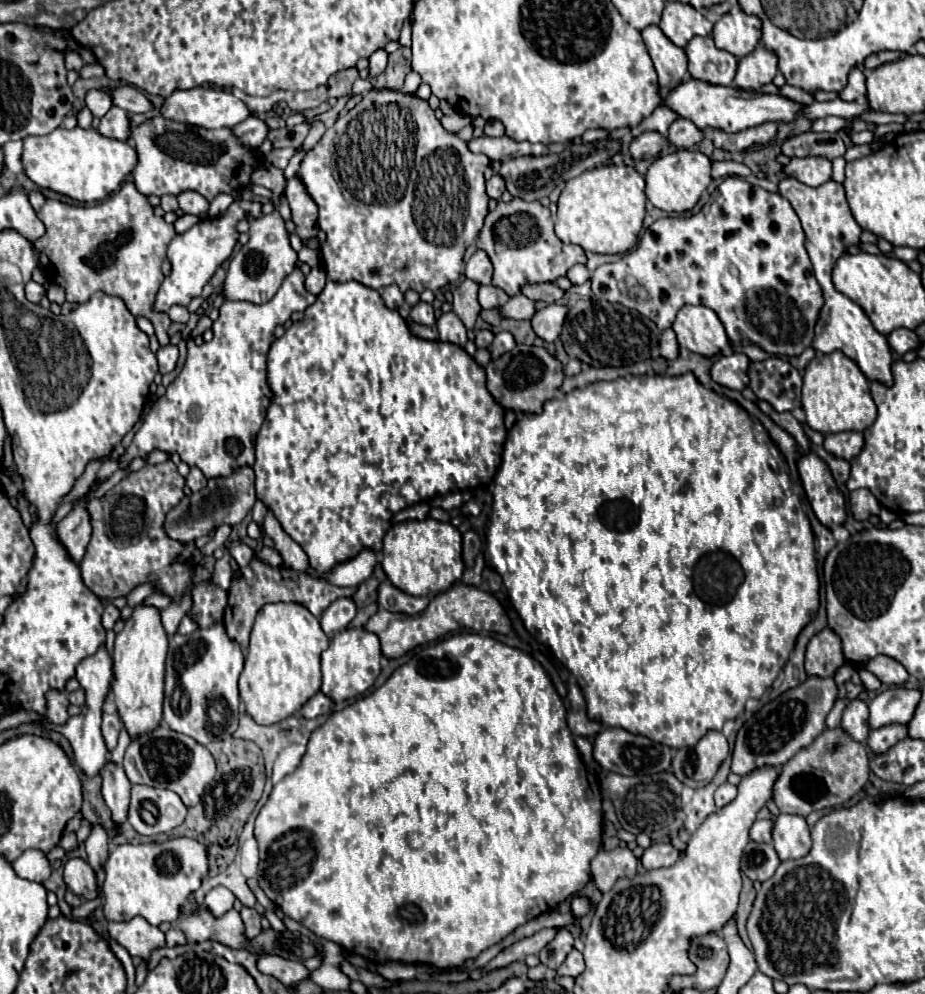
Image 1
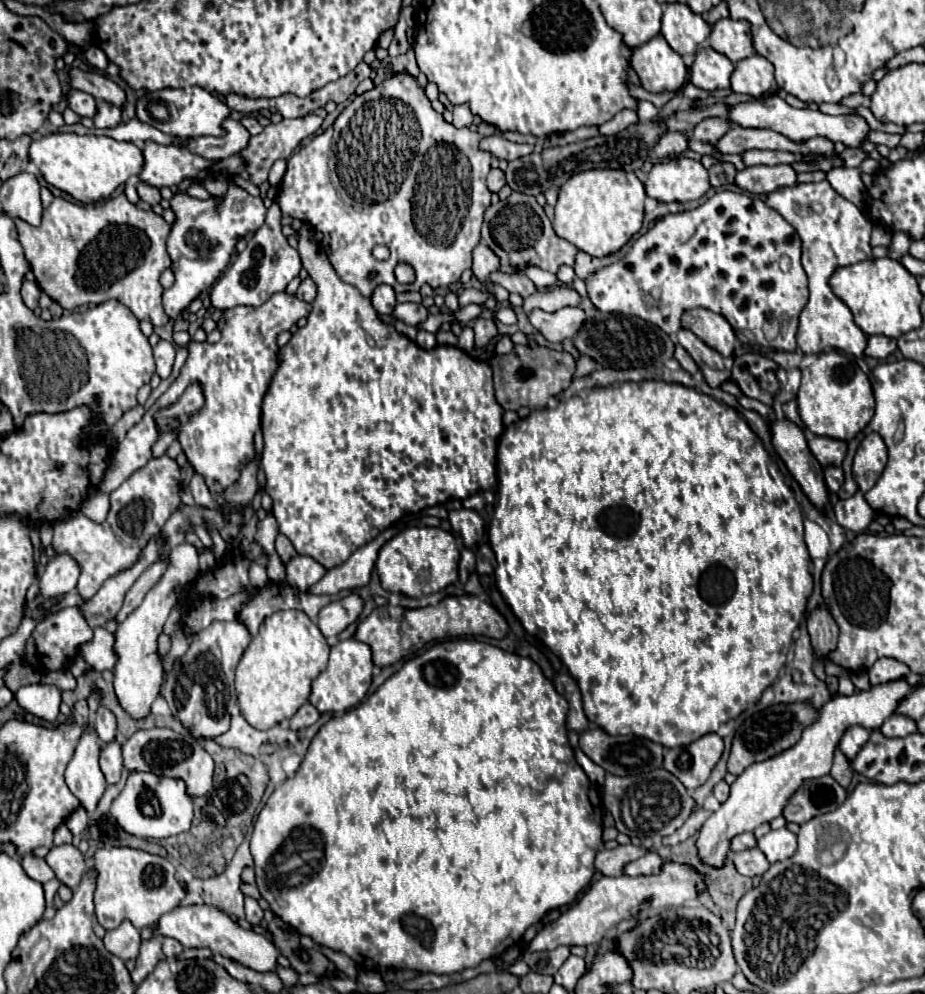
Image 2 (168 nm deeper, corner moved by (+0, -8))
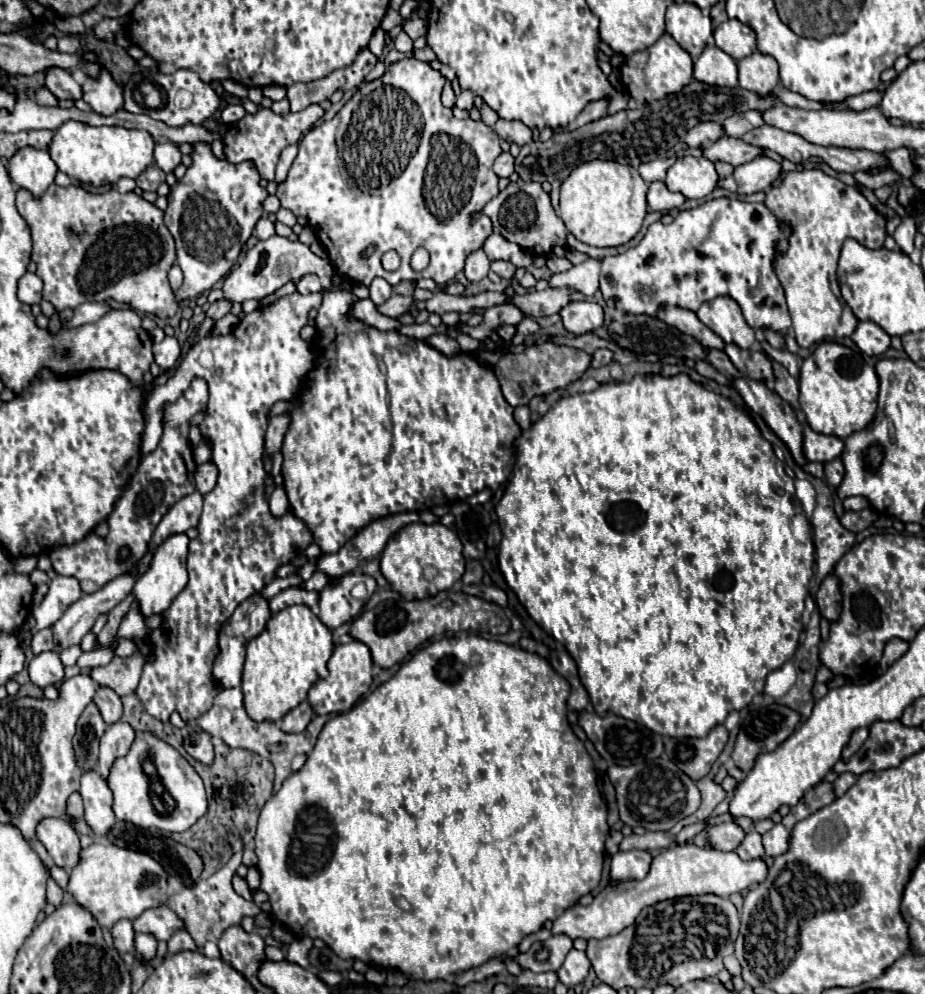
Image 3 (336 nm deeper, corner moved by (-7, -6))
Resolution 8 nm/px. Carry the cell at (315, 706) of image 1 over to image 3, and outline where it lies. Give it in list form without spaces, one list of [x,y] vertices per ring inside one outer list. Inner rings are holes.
[[[302,702],[298,708],[290,710],[282,722],[280,722],[280,728],[284,732],[290,732],[290,734],[298,734],[298,732],[304,732],[306,726],[310,724],[310,720],[314,718],[314,710],[308,702]]]

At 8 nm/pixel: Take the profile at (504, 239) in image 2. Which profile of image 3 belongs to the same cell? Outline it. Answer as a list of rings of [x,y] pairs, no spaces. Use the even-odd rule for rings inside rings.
[[[510,182],[494,200],[490,200],[482,210],[494,224],[494,232],[504,236],[508,242],[518,244],[534,256],[550,256],[554,246],[566,246],[566,226],[556,216],[550,196],[536,182]]]

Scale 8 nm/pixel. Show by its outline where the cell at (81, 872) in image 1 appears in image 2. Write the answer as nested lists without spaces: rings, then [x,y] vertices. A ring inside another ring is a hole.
[[[73,844],[53,846],[47,852],[45,862],[51,866],[51,870],[55,872],[59,882],[63,882],[69,888],[75,888],[87,870],[87,862],[85,862],[83,854]]]

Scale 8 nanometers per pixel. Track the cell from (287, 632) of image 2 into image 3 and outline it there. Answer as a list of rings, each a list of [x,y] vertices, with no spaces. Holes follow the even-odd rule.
[[[290,606],[274,614],[264,632],[256,638],[252,638],[246,646],[246,662],[244,662],[244,672],[242,672],[242,694],[244,694],[244,708],[252,720],[270,720],[270,722],[280,722],[296,704],[304,702],[308,696],[310,686],[328,674],[328,660],[332,656],[334,642],[332,642],[332,632],[320,622],[316,614],[312,614],[310,608],[306,606]]]

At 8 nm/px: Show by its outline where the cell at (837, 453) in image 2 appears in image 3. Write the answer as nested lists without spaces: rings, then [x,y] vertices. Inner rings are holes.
[[[810,426],[804,428],[804,454],[810,462],[830,462],[844,452],[844,442],[836,436],[824,436]]]

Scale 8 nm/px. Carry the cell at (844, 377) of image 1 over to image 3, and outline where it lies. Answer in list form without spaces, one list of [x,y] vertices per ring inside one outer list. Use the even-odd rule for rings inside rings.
[[[822,342],[800,368],[800,408],[812,430],[848,438],[866,428],[876,414],[878,376],[860,352],[836,342]]]

